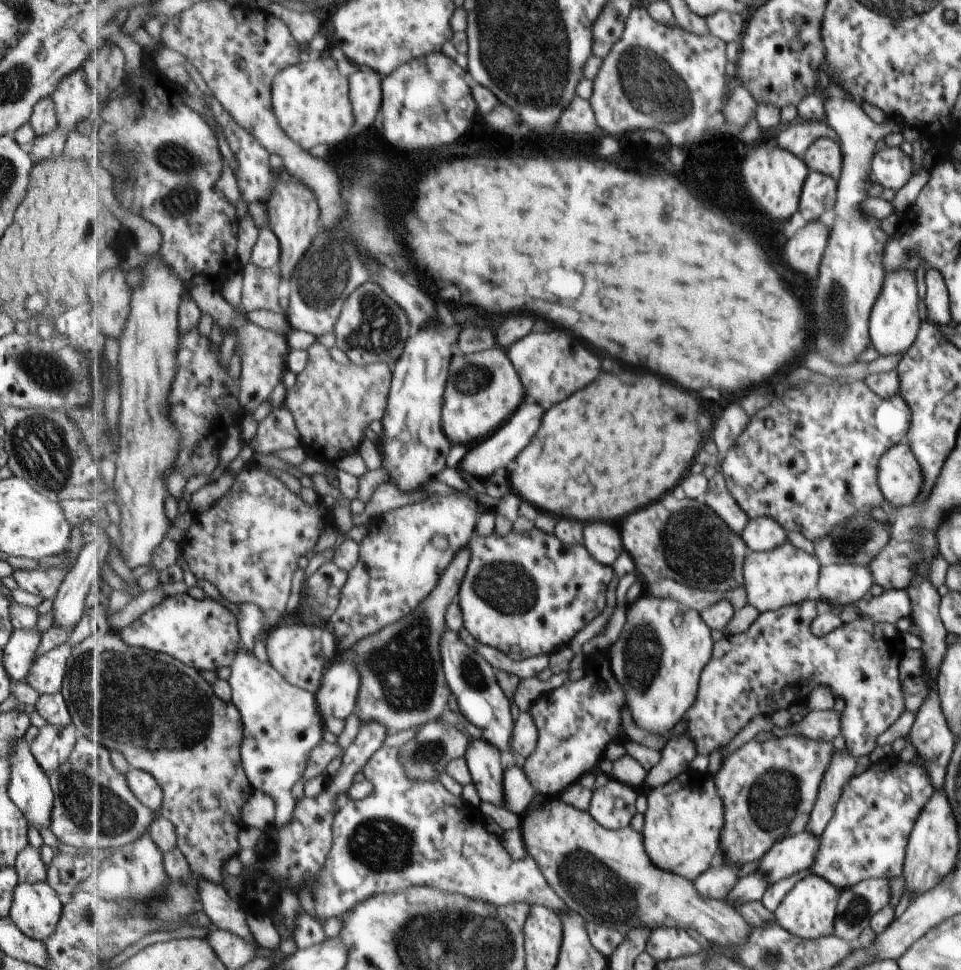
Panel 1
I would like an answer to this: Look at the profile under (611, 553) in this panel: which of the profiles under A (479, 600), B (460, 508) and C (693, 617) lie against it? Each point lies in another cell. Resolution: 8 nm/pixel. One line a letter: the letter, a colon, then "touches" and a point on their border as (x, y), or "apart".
A: touches (595, 557)
B: apart
C: apart

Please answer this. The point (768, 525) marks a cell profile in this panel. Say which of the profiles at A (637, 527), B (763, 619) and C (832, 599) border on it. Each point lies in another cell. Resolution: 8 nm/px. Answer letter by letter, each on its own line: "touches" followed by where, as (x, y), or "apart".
A: touches (745, 542)
B: apart
C: apart

